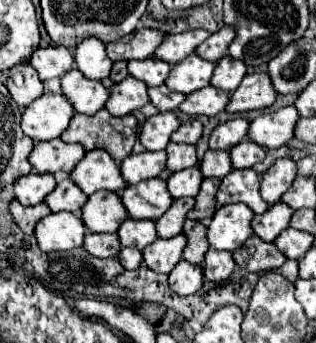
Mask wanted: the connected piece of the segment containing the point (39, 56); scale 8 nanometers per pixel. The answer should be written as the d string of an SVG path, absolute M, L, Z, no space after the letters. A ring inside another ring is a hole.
M63 46L37 48L31 56L31 66L39 72L41 80L61 78L63 74L67 74L67 70L73 70L75 56L69 48Z

